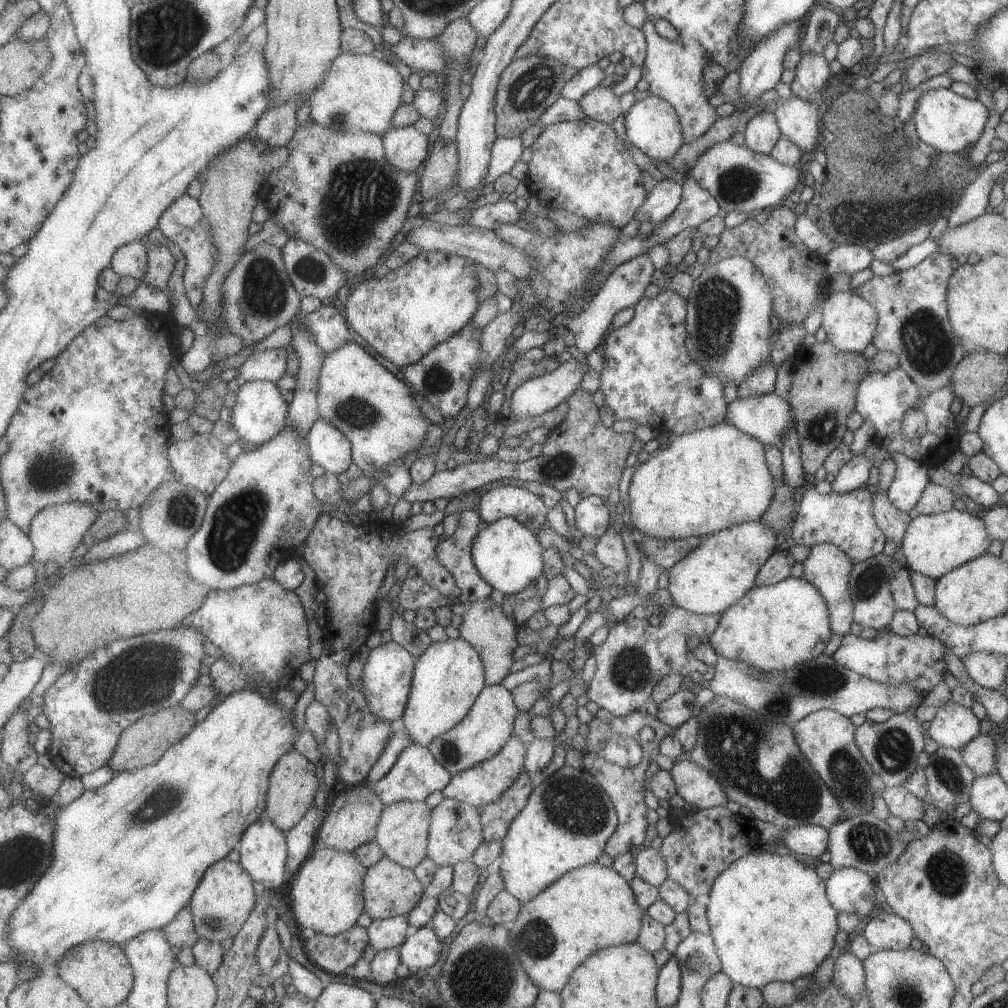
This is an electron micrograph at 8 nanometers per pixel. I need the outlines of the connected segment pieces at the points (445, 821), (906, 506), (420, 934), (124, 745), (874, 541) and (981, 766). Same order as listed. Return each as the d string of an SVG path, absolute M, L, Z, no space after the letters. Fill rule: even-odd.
M447 798L435 807L431 839L429 846L429 856L436 860L440 867L472 861L479 848L485 841L485 830L483 815L480 809L466 801L454 798Z
M890 452L890 456L895 460L897 469L887 497L896 508L908 513L918 504L924 488L930 482L929 466L900 452Z
M432 925L414 930L407 943L399 948L403 956L403 963L418 976L426 968L430 968L442 960L442 952L444 952L442 941Z
M183 705L148 714L124 731L118 750L108 765L114 772L123 773L158 764L176 743L194 732L197 724L196 712L190 712Z
M807 485L797 499L797 512L791 531L788 532L791 543L810 547L816 544L833 544L850 556L854 565L878 556L884 550L887 539L872 514L875 494L870 493L867 487L865 485L846 494L838 494L834 491L830 494L822 494L814 485L811 487Z
M980 735L960 749L964 762L978 776L988 776L998 773L996 768L996 742L994 735Z

